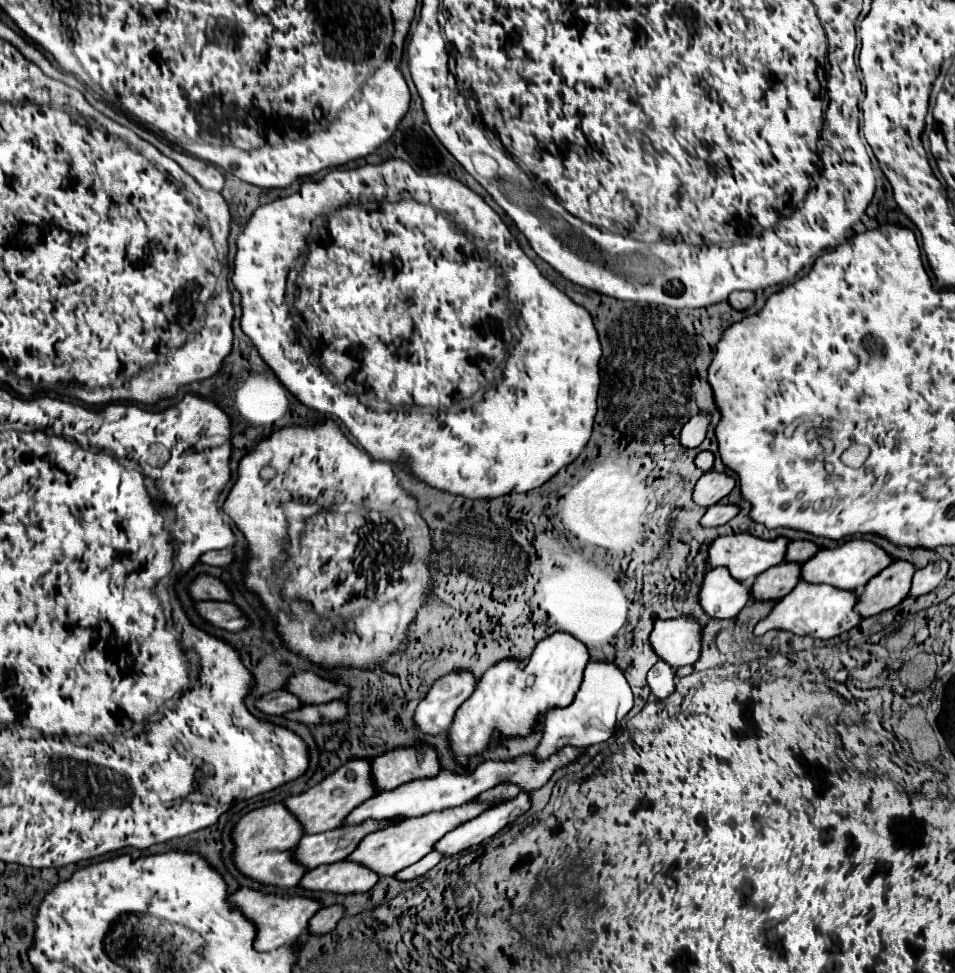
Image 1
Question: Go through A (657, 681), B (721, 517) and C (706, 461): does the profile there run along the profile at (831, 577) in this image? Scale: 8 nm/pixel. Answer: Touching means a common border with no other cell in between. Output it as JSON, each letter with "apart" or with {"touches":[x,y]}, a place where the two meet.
{"A":"apart","B":"apart","C":"apart"}

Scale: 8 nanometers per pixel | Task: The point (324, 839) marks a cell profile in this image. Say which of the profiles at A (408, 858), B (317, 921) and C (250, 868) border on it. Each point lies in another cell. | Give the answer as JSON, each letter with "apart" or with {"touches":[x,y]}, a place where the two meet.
{"A":{"touches":[368,834]},"B":"apart","C":{"touches":[295,855]}}

